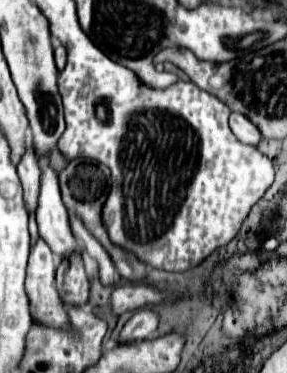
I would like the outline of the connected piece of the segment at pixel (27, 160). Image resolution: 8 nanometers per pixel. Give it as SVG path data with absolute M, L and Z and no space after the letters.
M31 143L25 147L25 153L23 153L21 161L17 163L17 173L21 177L27 211L35 211L37 193L39 193L39 175L41 173L39 173L39 167L37 167L37 153L35 153Z

